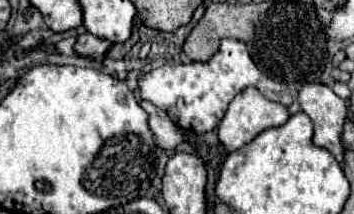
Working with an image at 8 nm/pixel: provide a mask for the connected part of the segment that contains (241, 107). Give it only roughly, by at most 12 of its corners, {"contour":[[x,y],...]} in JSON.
{"contour":[[246,87],[232,99],[218,139],[228,153],[290,113]]}

